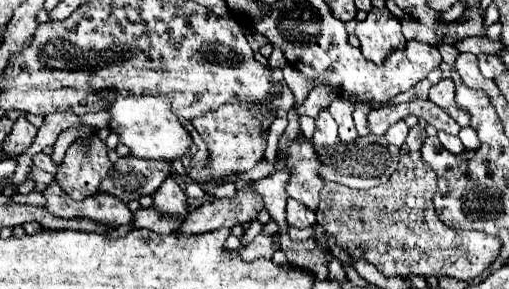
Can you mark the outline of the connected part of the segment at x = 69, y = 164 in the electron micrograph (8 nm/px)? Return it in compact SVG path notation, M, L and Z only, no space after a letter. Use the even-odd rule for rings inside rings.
M91 137L83 145L69 147L55 179L69 197L91 197L93 193L99 193L99 183L107 177L109 165L111 161L107 157L105 141Z

